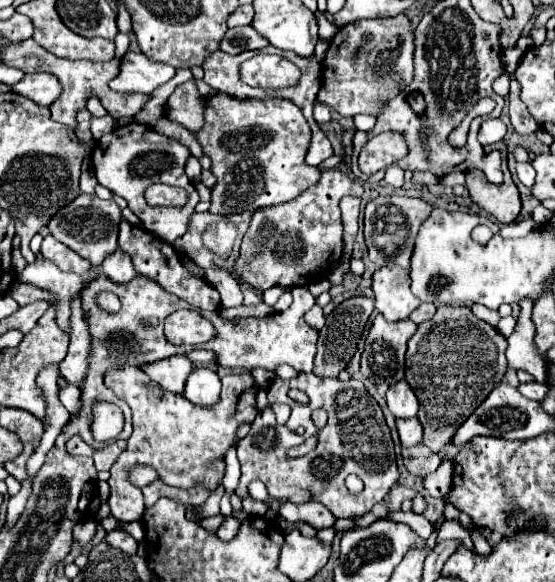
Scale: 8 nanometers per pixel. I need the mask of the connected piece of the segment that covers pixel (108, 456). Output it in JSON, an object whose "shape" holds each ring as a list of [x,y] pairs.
{"shape":[[[114,441],[102,449],[92,449],[86,443],[78,443],[78,449],[74,451],[76,455],[88,455],[94,459],[94,465],[98,471],[108,471],[112,467],[112,463],[116,461],[116,457],[126,449],[126,441]]]}

